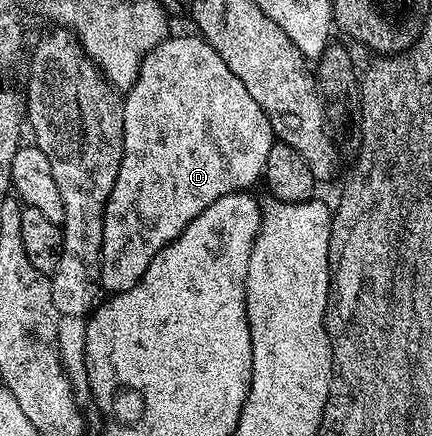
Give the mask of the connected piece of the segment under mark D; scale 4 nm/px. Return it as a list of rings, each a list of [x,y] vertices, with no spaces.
[[[185,34],[182,38],[167,36],[155,48],[151,48],[151,52],[147,52],[147,56],[139,68],[135,84],[123,98],[123,132],[125,133],[123,136],[123,156],[121,157],[119,176],[115,180],[113,197],[108,203],[103,219],[105,244],[101,259],[99,286],[102,291],[109,290],[105,292],[110,295],[122,294],[123,291],[138,282],[143,276],[143,272],[147,272],[147,264],[151,264],[151,260],[155,260],[157,253],[164,246],[175,241],[187,228],[187,224],[191,224],[191,220],[195,220],[195,216],[199,216],[199,212],[211,208],[211,204],[215,204],[215,200],[219,200],[219,196],[248,191],[253,188],[249,186],[255,185],[256,182],[258,185],[265,173],[267,152],[271,152],[275,141],[272,122],[263,112],[263,108],[259,108],[259,104],[255,104],[255,100],[251,100],[247,88],[243,88],[243,84],[239,81],[239,76],[235,76],[235,72],[231,72],[231,68],[227,68],[227,64],[223,64],[219,52],[215,52],[215,48],[211,48],[211,44],[207,44],[204,38],[190,34]]]

